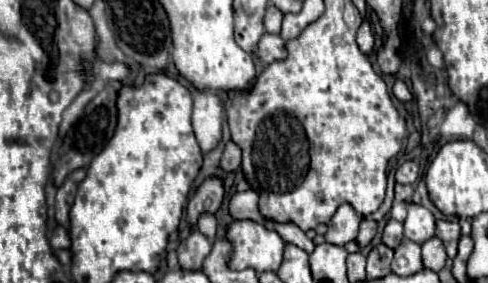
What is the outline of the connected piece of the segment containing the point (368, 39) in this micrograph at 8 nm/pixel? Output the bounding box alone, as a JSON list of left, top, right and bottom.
[358,23,374,53]

